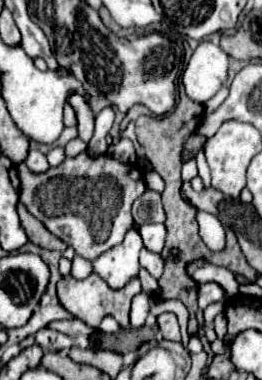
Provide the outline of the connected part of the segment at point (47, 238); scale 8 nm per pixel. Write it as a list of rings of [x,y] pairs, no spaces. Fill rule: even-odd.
[[[19,204],[19,218],[21,218],[21,226],[25,228],[25,232],[29,236],[29,242],[33,242],[41,248],[59,250],[59,252],[63,252],[67,248],[67,244],[61,238],[57,238],[55,234],[51,234],[33,214],[27,212],[27,208],[23,204]]]

